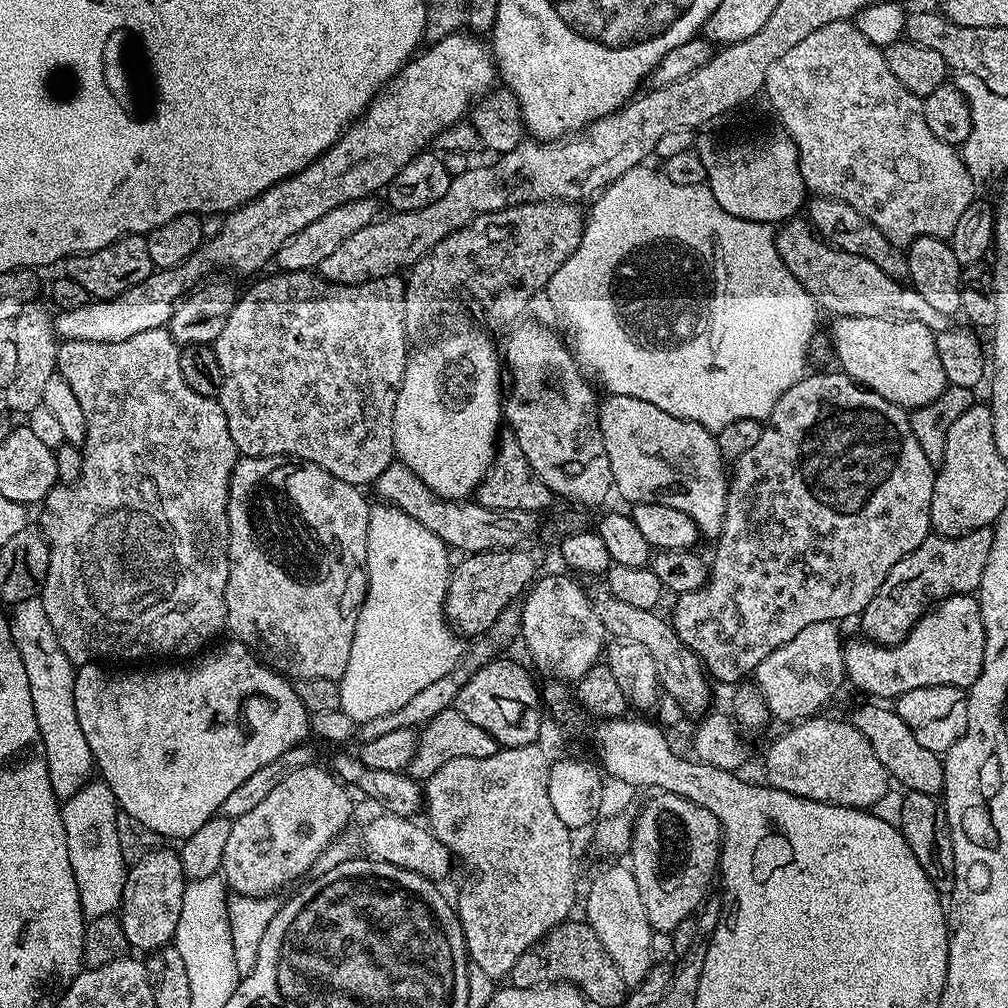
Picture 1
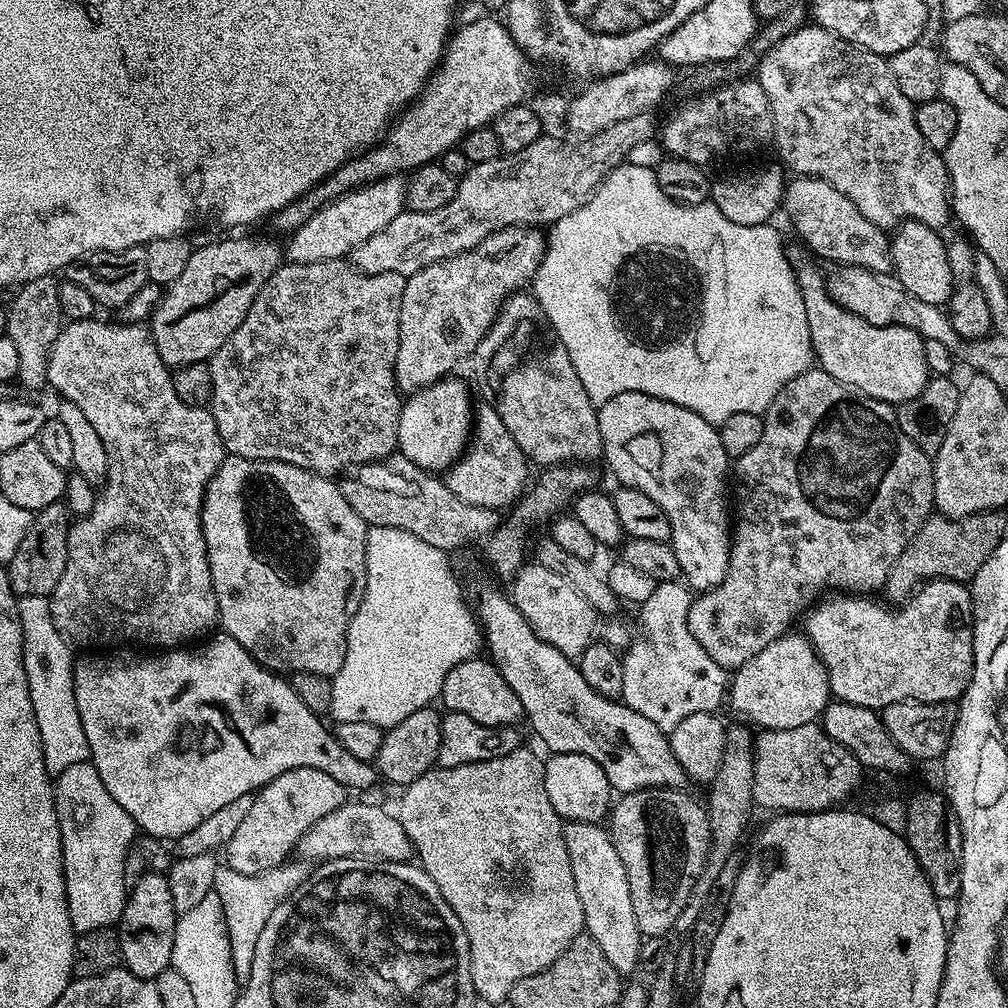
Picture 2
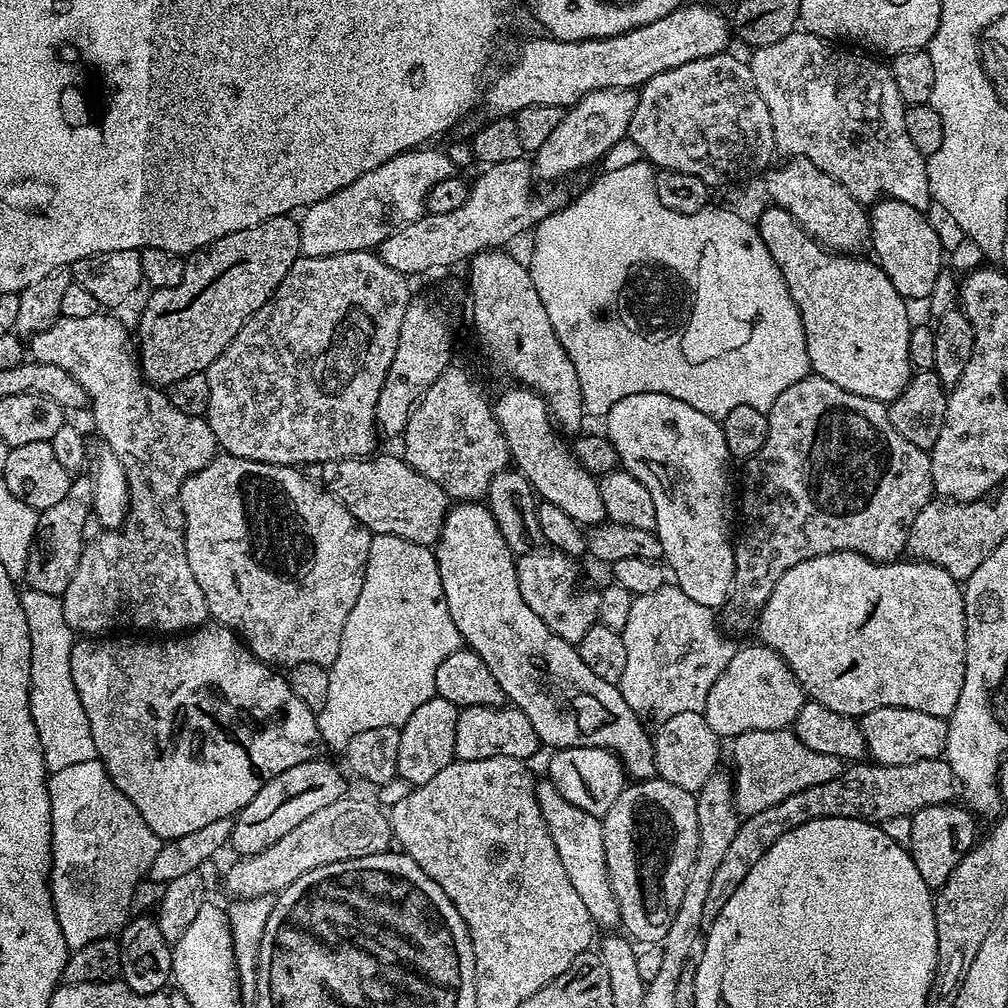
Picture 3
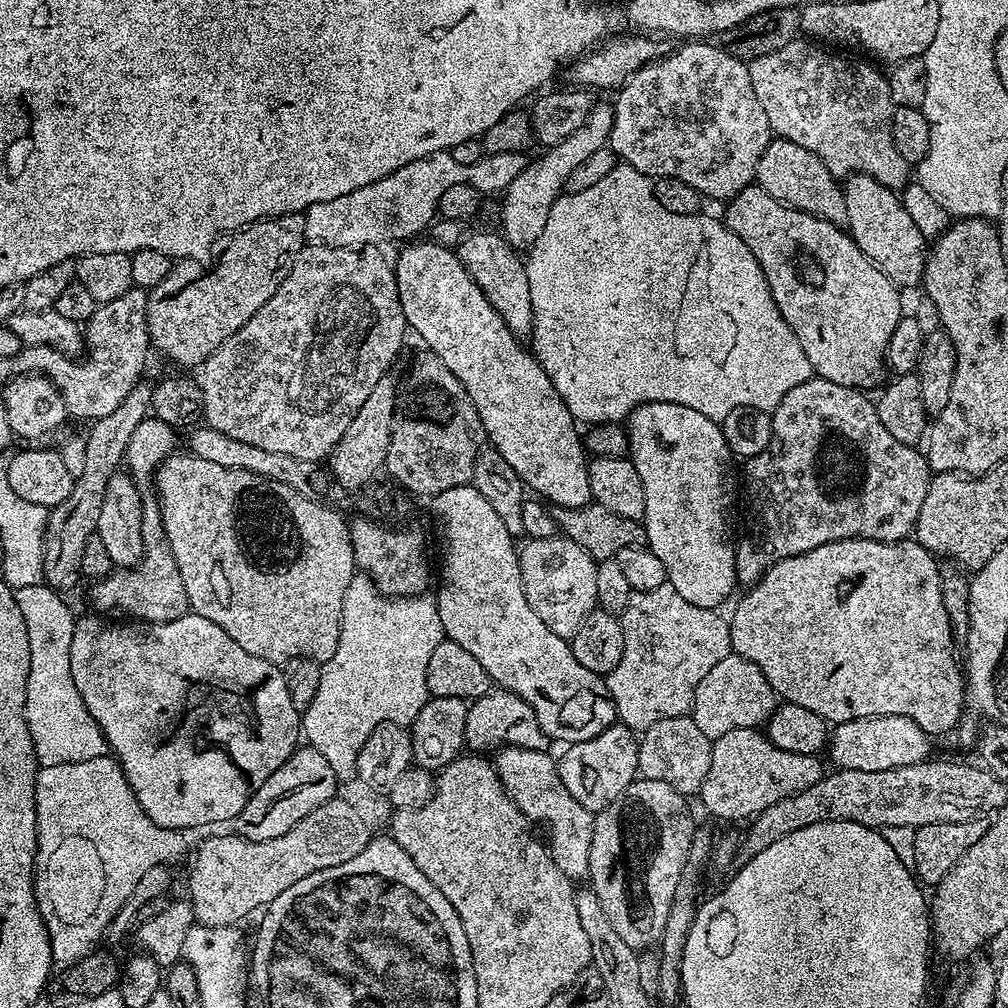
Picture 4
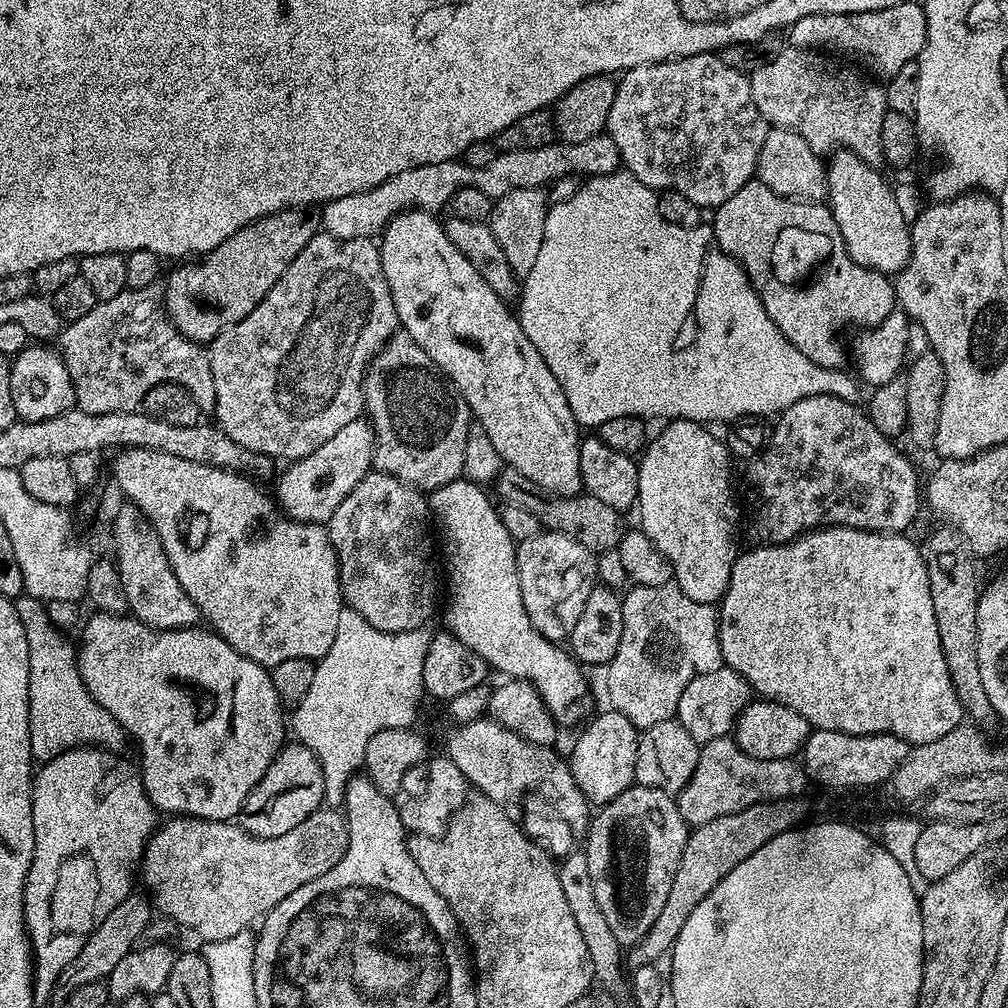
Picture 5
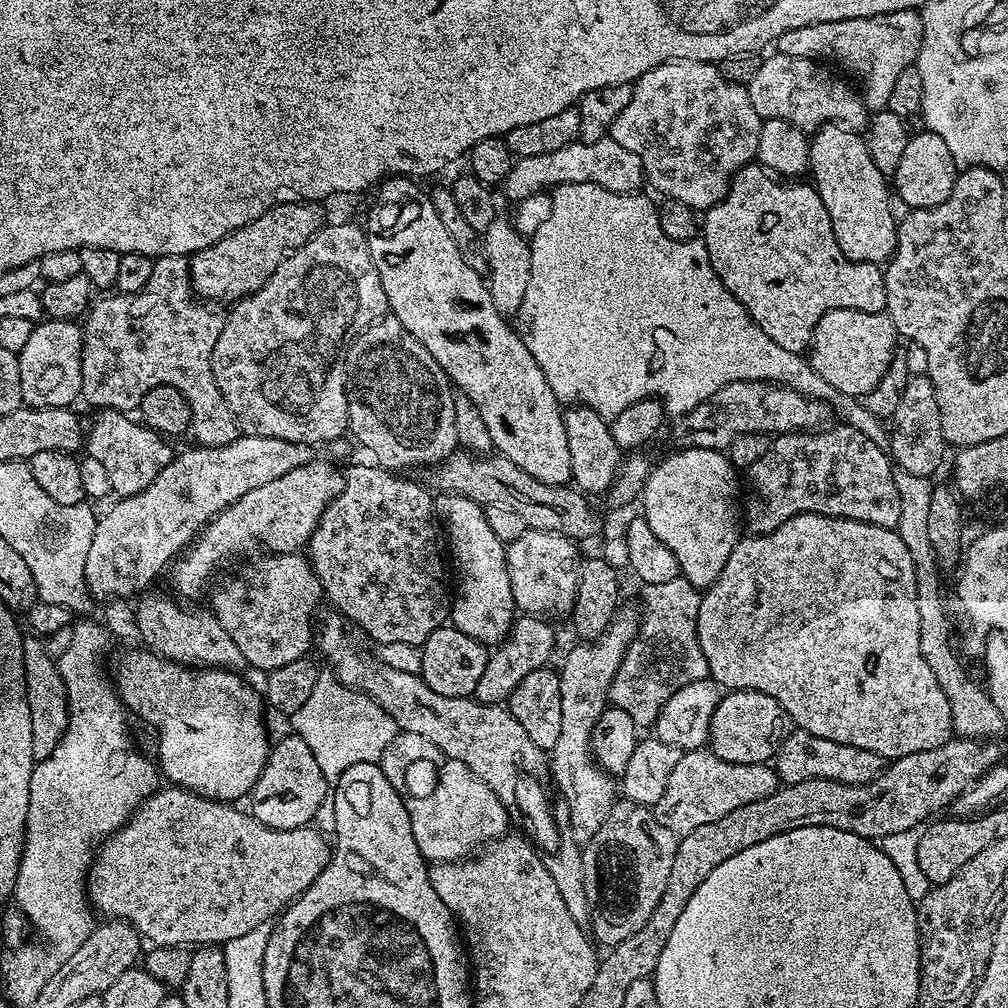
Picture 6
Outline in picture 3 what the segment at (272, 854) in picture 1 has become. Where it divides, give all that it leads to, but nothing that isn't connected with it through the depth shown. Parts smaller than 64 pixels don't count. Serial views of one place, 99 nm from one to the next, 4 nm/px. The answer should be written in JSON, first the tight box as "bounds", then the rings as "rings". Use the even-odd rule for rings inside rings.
{"bounds":[230,758,345,856],"rings":[[[317,758],[298,766],[290,766],[290,770],[282,770],[278,778],[270,778],[270,782],[266,782],[262,790],[254,794],[252,801],[236,813],[230,844],[237,848],[240,856],[253,856],[274,846],[282,834],[294,830],[298,822],[306,822],[306,818],[322,810],[322,806],[330,806],[330,802],[345,799],[345,773],[340,773],[330,761],[324,759]]]}

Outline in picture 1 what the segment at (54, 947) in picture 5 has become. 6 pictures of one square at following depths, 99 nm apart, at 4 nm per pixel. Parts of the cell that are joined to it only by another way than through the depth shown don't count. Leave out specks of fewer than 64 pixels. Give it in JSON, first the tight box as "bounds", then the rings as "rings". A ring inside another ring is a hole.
{"bounds":[60,778,126,920],"rings":[[[99,778],[89,779],[60,809],[62,826],[66,830],[66,850],[78,882],[80,905],[88,920],[111,916],[119,909],[126,865],[118,844],[116,815],[118,805],[108,785]]]}

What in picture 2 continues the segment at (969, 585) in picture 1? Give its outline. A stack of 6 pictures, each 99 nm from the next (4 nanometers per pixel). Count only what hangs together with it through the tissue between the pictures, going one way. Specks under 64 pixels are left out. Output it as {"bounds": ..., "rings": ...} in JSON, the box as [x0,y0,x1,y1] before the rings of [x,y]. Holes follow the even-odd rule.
{"bounds":[884,510,1006,604],"rings":[[[993,510],[962,518],[939,514],[929,516],[891,568],[884,587],[884,594],[889,597],[886,598],[894,604],[903,603],[923,582],[933,578],[961,582],[973,580],[982,562],[990,558],[994,546],[998,546],[1002,534],[1006,531],[1004,514],[1003,511]]]}

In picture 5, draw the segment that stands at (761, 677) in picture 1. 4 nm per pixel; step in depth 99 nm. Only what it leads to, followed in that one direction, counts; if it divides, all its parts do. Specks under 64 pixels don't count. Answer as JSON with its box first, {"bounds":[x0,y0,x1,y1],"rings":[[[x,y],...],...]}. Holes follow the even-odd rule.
{"bounds":[675,666,753,746],"rings":[[[723,666],[690,682],[678,701],[675,719],[679,720],[682,727],[688,731],[690,738],[694,738],[697,744],[703,746],[714,738],[729,735],[737,718],[753,696],[752,687],[743,676],[733,668]]]}

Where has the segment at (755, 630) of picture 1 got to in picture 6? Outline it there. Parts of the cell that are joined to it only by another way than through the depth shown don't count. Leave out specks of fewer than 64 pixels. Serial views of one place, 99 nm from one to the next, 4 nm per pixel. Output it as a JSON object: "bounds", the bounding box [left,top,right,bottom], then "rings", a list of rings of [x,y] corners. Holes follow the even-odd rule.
{"bounds":[742,424,901,535],"rings":[[[834,424],[823,430],[777,435],[769,443],[766,454],[746,469],[746,482],[742,484],[742,522],[751,535],[772,533],[790,518],[811,512],[843,520],[861,520],[883,528],[897,527],[901,503],[889,453],[885,449],[883,452],[862,429],[852,424]]]}

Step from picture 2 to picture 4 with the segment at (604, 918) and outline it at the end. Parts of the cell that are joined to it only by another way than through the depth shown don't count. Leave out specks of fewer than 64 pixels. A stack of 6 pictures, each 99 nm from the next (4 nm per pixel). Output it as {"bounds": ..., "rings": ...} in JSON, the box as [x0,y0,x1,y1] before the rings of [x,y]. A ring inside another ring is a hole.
{"bounds":[494,748,594,882],"rings":[[[502,748],[495,753],[494,763],[502,786],[508,792],[508,797],[519,806],[522,815],[537,825],[540,823],[548,827],[546,840],[558,870],[562,870],[562,874],[566,874],[574,882],[580,882],[587,877],[590,866],[594,814],[586,810],[582,802],[577,802],[570,795],[570,790],[566,790],[560,777],[559,763],[550,757],[548,752],[538,750]]]}

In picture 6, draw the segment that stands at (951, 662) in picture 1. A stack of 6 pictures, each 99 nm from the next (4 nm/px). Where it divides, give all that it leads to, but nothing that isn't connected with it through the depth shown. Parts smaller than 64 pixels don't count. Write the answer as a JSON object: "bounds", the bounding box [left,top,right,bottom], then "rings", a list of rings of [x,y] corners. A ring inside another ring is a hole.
{"bounds":[697,512,953,762],"rings":[[[811,512],[790,518],[772,533],[745,535],[736,543],[734,550],[730,550],[730,558],[726,558],[722,574],[718,574],[715,582],[700,597],[697,640],[706,656],[708,675],[721,689],[761,692],[774,698],[789,721],[801,732],[809,732],[818,738],[830,738],[830,742],[842,742],[846,746],[858,746],[858,750],[871,750],[885,762],[897,760],[906,754],[918,754],[918,750],[934,750],[953,739],[950,702],[919,650],[914,561],[896,528],[874,526],[861,520],[843,520],[837,516],[819,516]]]}

